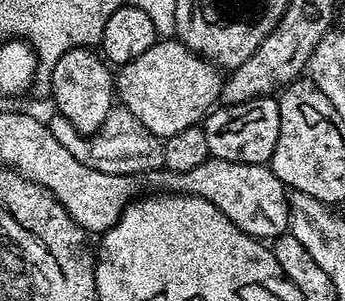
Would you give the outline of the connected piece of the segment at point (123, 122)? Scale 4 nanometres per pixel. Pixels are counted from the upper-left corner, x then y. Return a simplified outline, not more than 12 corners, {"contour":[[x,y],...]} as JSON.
{"contour":[[125,106],[81,134],[61,114],[46,124],[81,165],[134,176],[163,167],[163,140]]}

